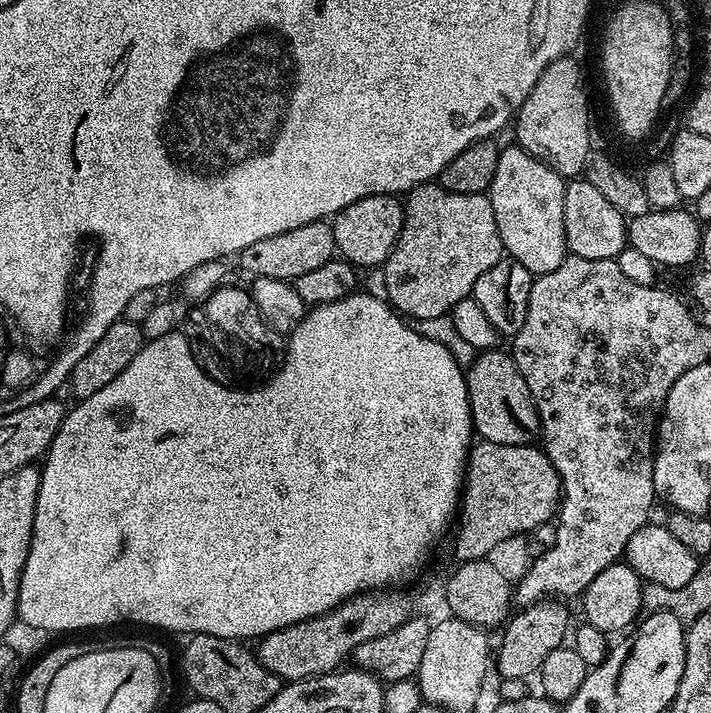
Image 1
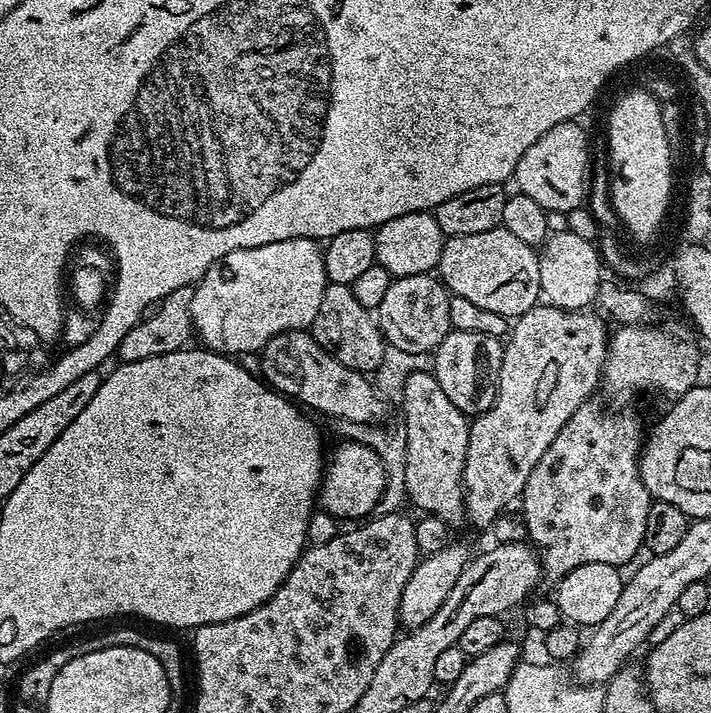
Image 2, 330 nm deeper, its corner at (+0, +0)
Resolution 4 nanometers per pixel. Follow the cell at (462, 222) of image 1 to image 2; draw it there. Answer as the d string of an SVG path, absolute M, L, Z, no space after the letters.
M502 226L494 230L486 230L486 234L462 234L449 236L442 246L442 258L438 265L438 279L452 296L461 296L474 302L474 306L482 306L482 310L490 310L493 314L502 314L515 318L526 314L540 300L539 258L533 245L521 242L515 234L510 234Z

